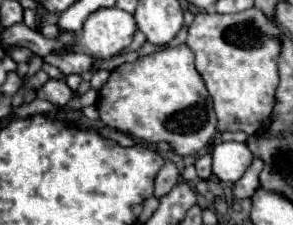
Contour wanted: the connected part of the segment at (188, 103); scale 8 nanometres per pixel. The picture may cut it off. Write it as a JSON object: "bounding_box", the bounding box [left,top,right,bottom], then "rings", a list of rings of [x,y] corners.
{"bounding_box":[97,45,217,157],"rings":[[[187,45],[155,51],[113,69],[99,91],[97,109],[105,125],[131,133],[145,143],[167,141],[183,157],[205,151],[217,133],[213,99],[193,65],[193,53]]]}

